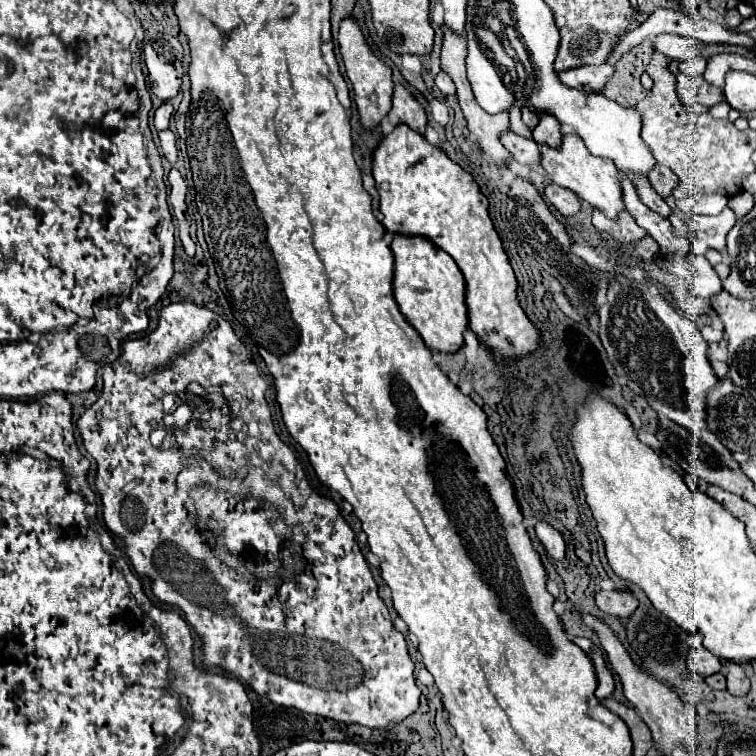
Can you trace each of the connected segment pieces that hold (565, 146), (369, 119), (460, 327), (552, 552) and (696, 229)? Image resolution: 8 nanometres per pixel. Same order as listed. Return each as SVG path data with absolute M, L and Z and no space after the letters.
M565 133L561 137L561 147L553 149L549 145L539 145L541 149L541 165L551 177L555 185L571 189L577 197L589 201L593 207L601 209L609 219L615 219L619 211L623 211L623 199L621 199L621 187L617 181L617 167L607 157L597 157L587 151L583 145L583 139L579 135Z
M349 17L341 23L337 41L339 41L345 73L353 85L353 91L355 91L355 105L357 105L357 111L361 117L361 125L365 129L375 129L391 109L391 97L393 97L391 69L371 53L371 49L365 43L365 37L363 37L359 25L355 23L355 19Z
M395 235L391 243L395 255L393 297L405 319L417 329L431 351L455 353L463 345L463 331L467 329L465 279L457 263L429 239Z
M539 521L535 525L535 531L537 531L537 539L543 543L547 555L563 561L565 559L565 541L563 541L561 533L557 529L553 529L549 523L543 523L543 521Z
M725 207L717 215L693 215L689 221L689 229L707 243L707 247L713 247L721 251L725 247L725 237L735 225L735 213Z

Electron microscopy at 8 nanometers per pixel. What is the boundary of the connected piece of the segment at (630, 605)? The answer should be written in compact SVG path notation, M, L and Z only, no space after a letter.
M599 591L595 595L597 607L615 617L629 617L637 609L637 599L627 591Z

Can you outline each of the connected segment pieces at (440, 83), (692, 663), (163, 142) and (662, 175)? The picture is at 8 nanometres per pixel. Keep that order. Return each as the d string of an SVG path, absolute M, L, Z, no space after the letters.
M441 71L441 73L435 77L435 85L439 87L439 91L441 91L445 97L455 93L455 85L453 85L453 81L445 75L445 71Z
M701 645L701 647L693 647L693 649L689 651L687 665L689 665L689 669L691 669L695 675L699 675L699 677L709 677L709 675L713 675L713 673L719 673L721 667L723 667L723 663L721 663L713 653L709 653L703 645Z
M161 131L159 133L159 145L161 145L161 149L163 149L163 155L165 155L165 159L171 163L171 165L175 165L175 161L177 161L177 147L175 147L175 135L173 135L173 131Z
M655 165L651 171L649 171L649 175L647 175L647 179L651 181L651 187L661 195L661 197L667 197L667 195L671 195L671 191L677 187L677 175L673 173L673 171L669 171L667 167L661 167L661 165Z

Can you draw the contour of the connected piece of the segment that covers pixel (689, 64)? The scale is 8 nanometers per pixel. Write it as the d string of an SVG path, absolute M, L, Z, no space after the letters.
M695 57L691 61L683 61L679 65L679 71L685 71L687 75L701 75L705 71L705 59L703 57Z

